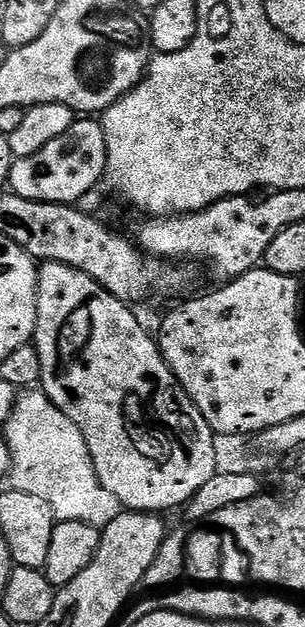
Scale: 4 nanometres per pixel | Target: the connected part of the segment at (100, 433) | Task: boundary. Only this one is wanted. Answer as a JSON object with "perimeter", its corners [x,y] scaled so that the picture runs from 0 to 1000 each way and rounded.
{"perimeter":[[[144,416],[125,426],[128,432],[128,470],[121,472],[121,517],[115,518],[115,536],[108,550],[121,555],[121,568],[134,568],[134,600],[128,609],[144,628],[157,638],[252,683],[266,683],[266,695],[279,695],[279,708],[292,715],[292,727],[311,742],[318,759],[331,772],[370,791],[384,791],[393,809],[413,810],[430,817],[459,820],[521,820],[534,813],[574,813],[610,809],[626,794],[708,754],[702,737],[702,702],[705,687],[672,670],[672,663],[646,651],[646,644],[613,627],[590,609],[574,604],[574,595],[561,590],[561,582],[534,571],[534,560],[521,557],[521,547],[475,522],[456,515],[456,507],[439,501],[433,490],[420,483],[400,482],[384,472],[370,472],[331,451],[311,443],[298,443],[279,434],[252,429],[246,424],[220,424],[210,418]]]}

